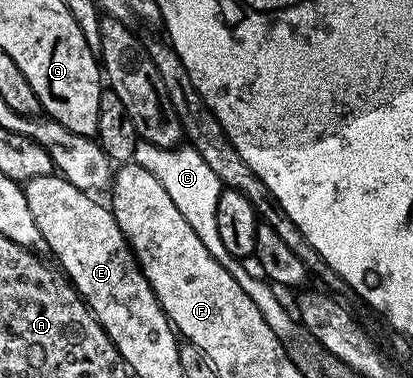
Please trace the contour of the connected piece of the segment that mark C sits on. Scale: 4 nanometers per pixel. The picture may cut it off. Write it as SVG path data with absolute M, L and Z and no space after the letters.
M140 142L135 147L134 163L139 164L145 170L149 170L149 174L153 174L159 179L161 186L165 186L165 191L169 193L169 198L173 198L177 210L189 214L193 230L201 238L201 242L204 242L214 260L219 261L229 274L233 274L233 278L237 280L241 290L245 290L245 294L249 294L249 298L253 298L253 306L257 306L257 310L261 310L265 322L269 322L269 326L278 334L280 340L290 341L290 336L294 334L295 328L297 329L297 320L292 309L288 305L287 309L279 301L278 294L280 295L280 293L266 279L260 278L258 275L255 277L253 273L247 272L246 267L248 265L242 260L236 260L235 256L229 254L229 250L222 245L217 229L217 201L223 187L220 179L217 178L217 174L214 174L213 170L206 165L205 160L201 158L197 150L193 150L189 146L155 148L152 144Z

